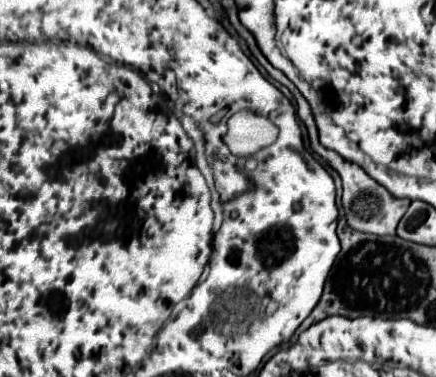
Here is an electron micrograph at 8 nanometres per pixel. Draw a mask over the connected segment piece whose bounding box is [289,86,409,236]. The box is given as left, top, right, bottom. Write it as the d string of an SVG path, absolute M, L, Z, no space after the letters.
M291 86L289 90L291 90L291 94L293 94L295 102L297 102L297 116L303 120L303 124L305 124L307 130L309 130L311 148L313 148L319 156L323 156L323 158L329 162L329 166L339 172L339 176L341 176L341 180L343 180L343 208L345 208L345 214L347 214L347 224L349 224L353 230L367 232L367 234L379 234L379 236L381 236L381 234L395 234L395 228L397 228L399 220L403 218L403 212L405 212L409 200L407 200L407 198L401 198L401 200L395 198L395 196L389 194L381 184L377 184L371 176L367 176L367 172L365 172L361 166L343 160L343 158L341 158L337 152L333 152L333 150L323 148L323 146L319 144L319 140L317 140L317 126L315 126L315 122L313 122L311 108L309 108L307 100L301 96L301 92L299 92L295 86Z

